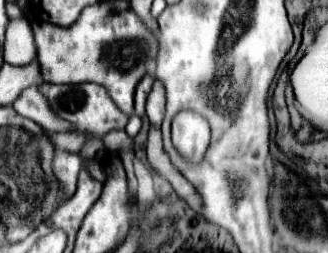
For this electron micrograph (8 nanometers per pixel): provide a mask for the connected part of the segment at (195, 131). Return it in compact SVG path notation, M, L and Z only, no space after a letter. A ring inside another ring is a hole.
M181 111L173 119L173 145L189 161L201 159L209 145L209 125L193 111Z

